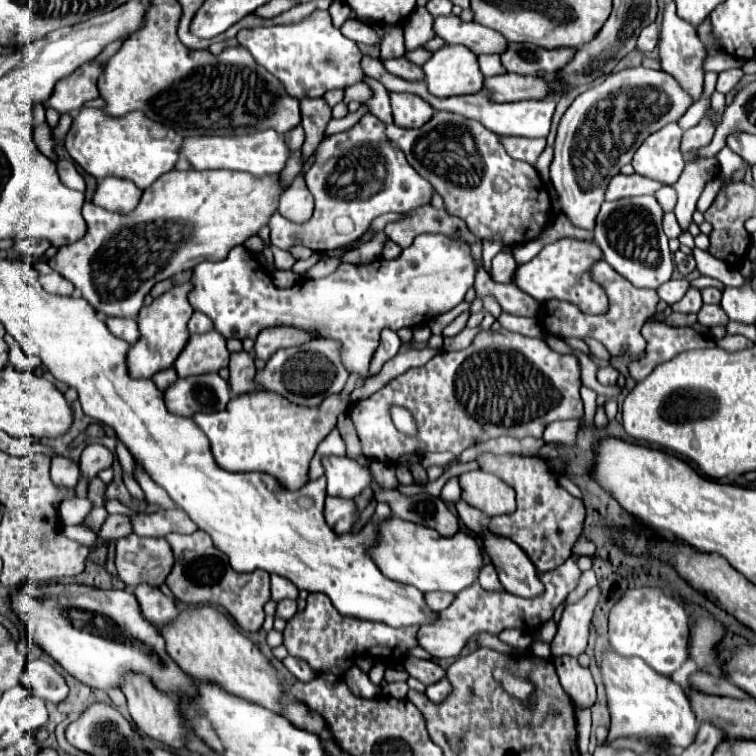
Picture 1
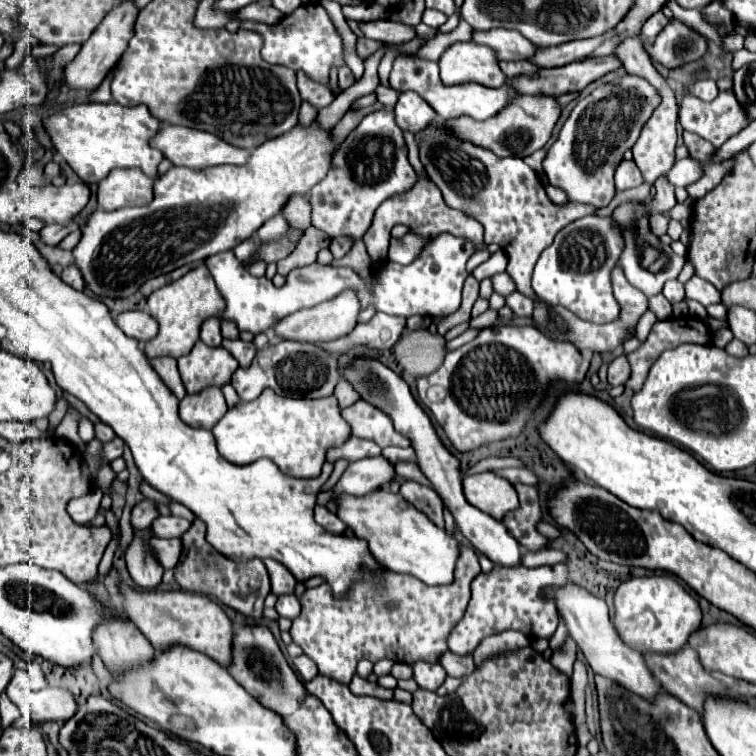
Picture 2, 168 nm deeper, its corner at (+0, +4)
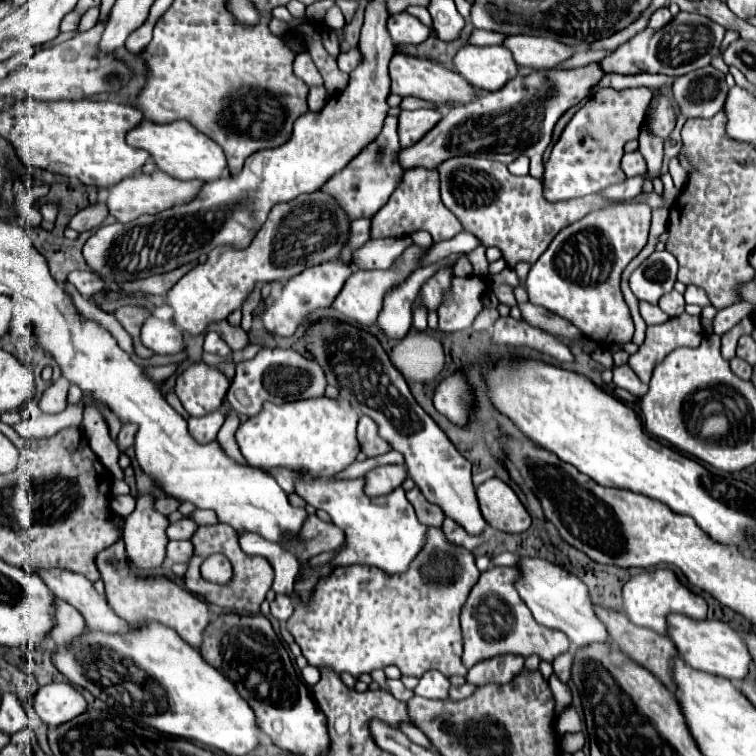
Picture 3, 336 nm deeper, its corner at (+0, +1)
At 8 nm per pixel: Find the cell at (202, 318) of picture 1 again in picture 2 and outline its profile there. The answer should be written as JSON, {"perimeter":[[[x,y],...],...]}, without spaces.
{"perimeter":[[[208,318],[208,320],[202,324],[200,340],[202,340],[204,344],[208,344],[208,346],[220,346],[222,336],[220,336],[220,320],[218,320],[218,318]]]}

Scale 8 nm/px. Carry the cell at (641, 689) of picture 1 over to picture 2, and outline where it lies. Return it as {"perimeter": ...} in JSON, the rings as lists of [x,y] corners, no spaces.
{"perimeter":[[[568,582],[558,588],[548,586],[548,588],[544,588],[542,596],[556,602],[558,616],[564,620],[568,634],[572,636],[576,646],[582,650],[582,654],[584,654],[588,666],[594,670],[594,674],[606,676],[606,678],[614,680],[616,684],[628,688],[630,692],[640,694],[646,700],[652,700],[662,690],[662,686],[654,680],[654,676],[646,668],[642,654],[634,652],[634,648],[626,648],[626,644],[622,644],[622,638],[618,636],[614,624],[610,622],[608,606],[602,598],[594,596],[592,592],[588,592],[586,588],[582,588],[574,582]]]}

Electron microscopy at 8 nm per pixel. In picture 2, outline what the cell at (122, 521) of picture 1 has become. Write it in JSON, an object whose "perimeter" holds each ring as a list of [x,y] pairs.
{"perimeter":[[[142,500],[140,504],[134,506],[132,510],[132,526],[138,528],[138,530],[144,530],[144,528],[150,528],[150,524],[158,518],[158,508],[152,500]]]}

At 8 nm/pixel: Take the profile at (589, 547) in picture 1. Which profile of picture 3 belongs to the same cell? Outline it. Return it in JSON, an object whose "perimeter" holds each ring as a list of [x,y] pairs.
{"perimeter":[[[498,477],[476,487],[480,511],[490,527],[506,533],[522,533],[531,526],[532,518],[516,493]]]}

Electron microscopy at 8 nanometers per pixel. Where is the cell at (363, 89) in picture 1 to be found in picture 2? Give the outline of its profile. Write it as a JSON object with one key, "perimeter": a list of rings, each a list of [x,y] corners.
{"perimeter":[[[382,84],[376,88],[376,92],[378,92],[378,100],[380,100],[386,108],[394,108],[394,104],[396,104],[396,100],[398,100],[398,96],[400,96],[398,90],[386,88],[386,86],[382,86]]]}

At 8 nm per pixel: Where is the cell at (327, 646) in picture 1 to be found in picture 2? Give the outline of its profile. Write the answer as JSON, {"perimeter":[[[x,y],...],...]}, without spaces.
{"perimeter":[[[460,546],[454,570],[454,582],[444,586],[428,586],[422,584],[422,580],[414,580],[414,576],[402,576],[390,570],[382,570],[378,576],[366,572],[366,576],[350,588],[350,596],[342,596],[342,600],[330,592],[330,584],[308,588],[298,598],[302,612],[292,620],[292,640],[318,664],[320,674],[332,676],[342,684],[352,680],[356,664],[362,658],[370,662],[390,658],[410,666],[418,660],[438,662],[448,650],[448,632],[466,612],[470,582],[480,574],[476,552],[468,546]]]}

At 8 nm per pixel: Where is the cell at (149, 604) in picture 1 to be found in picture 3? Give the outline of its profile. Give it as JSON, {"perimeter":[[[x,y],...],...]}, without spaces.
{"perimeter":[[[138,497],[136,509],[126,517],[124,543],[128,559],[142,571],[162,567],[166,553],[168,519],[154,511],[152,497]]]}

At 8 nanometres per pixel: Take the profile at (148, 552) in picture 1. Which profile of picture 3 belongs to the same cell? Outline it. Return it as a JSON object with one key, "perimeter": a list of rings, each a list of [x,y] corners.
{"perimeter":[[[170,541],[166,547],[166,557],[172,563],[188,563],[192,555],[192,543],[190,541]]]}

